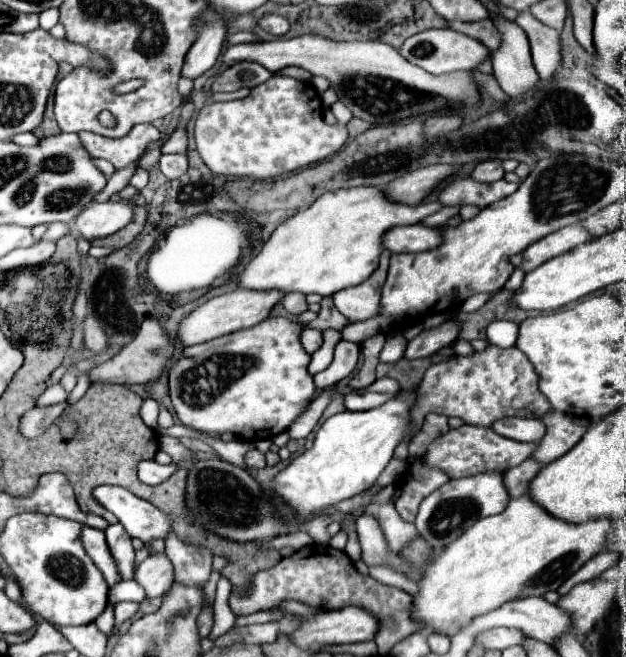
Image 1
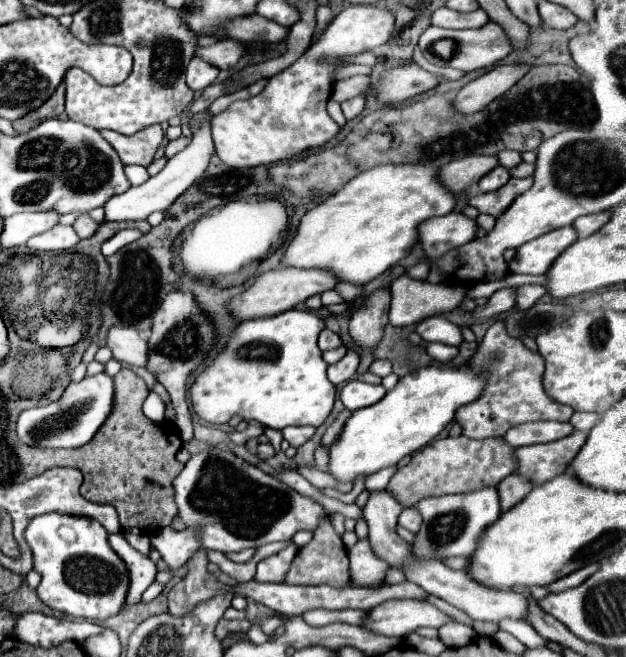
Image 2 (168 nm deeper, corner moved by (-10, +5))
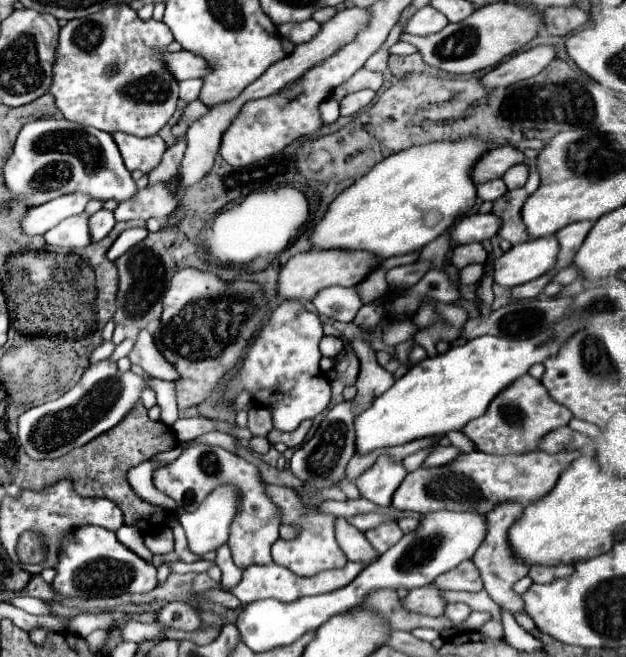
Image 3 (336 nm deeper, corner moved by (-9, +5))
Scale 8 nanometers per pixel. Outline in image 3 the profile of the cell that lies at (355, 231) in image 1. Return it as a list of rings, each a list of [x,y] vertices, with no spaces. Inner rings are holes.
[[[471,136],[467,140],[457,140],[457,142],[445,140],[439,144],[411,146],[405,148],[403,152],[387,156],[385,160],[375,164],[371,172],[367,172],[363,178],[359,178],[355,184],[351,184],[331,202],[327,214],[311,234],[313,248],[367,250],[383,258],[421,250],[425,244],[447,232],[457,222],[457,218],[461,218],[475,206],[477,188],[471,180],[471,168],[475,168],[479,156],[483,156],[491,148],[493,144],[487,144],[487,140],[475,140]]]

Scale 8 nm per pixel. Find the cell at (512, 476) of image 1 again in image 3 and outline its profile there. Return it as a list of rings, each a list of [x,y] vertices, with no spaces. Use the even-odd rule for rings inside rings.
[[[505,502],[505,504],[499,504],[497,508],[493,508],[487,516],[485,516],[485,522],[487,522],[487,534],[481,542],[481,546],[477,548],[477,552],[473,554],[473,564],[477,566],[479,570],[479,576],[483,580],[483,590],[503,608],[507,608],[509,612],[521,612],[523,610],[523,600],[519,594],[513,592],[513,584],[517,580],[521,580],[523,576],[527,576],[529,568],[527,564],[519,564],[519,560],[515,560],[515,556],[511,556],[511,548],[507,548],[507,528],[511,528],[511,524],[515,524],[515,520],[519,520],[523,512],[523,504],[519,502]]]

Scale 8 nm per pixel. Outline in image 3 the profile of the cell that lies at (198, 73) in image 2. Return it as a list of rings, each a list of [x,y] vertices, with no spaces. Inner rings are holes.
[[[197,78],[197,80],[183,80],[183,82],[179,84],[179,98],[185,100],[185,102],[197,100],[201,86],[203,86],[203,82],[201,82],[199,78]]]

